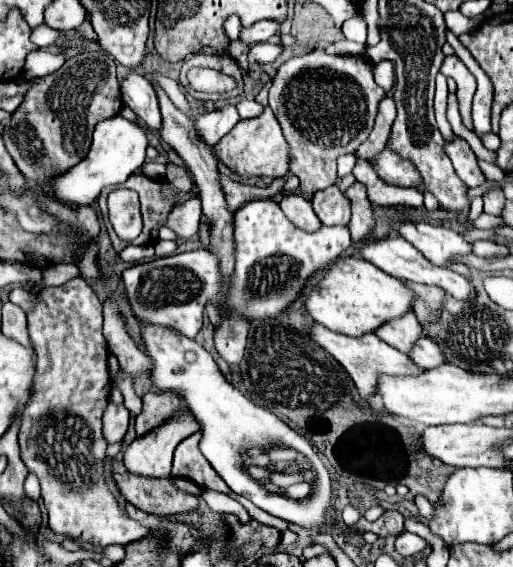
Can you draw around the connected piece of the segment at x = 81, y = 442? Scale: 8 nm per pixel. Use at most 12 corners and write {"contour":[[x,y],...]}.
{"contour":[[75,277],[27,313],[37,375],[21,459],[49,527],[129,545],[103,479],[111,377],[99,297]]}

